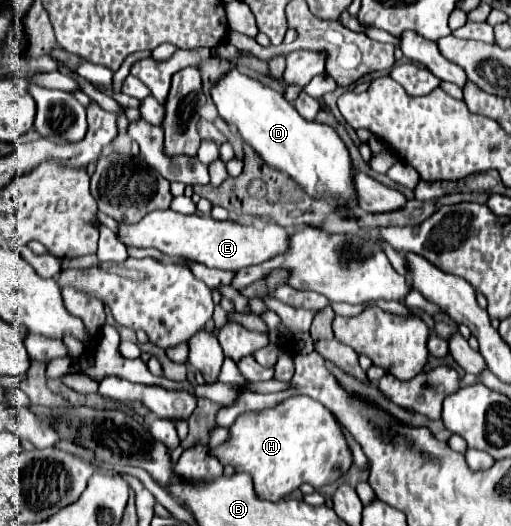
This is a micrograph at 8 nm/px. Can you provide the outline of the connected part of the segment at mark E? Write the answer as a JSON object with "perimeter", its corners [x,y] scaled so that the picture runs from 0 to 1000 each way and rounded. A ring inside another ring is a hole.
{"perimeter":[[[297,401],[266,428],[235,428],[231,454],[243,466],[262,470],[305,470],[329,489],[360,489],[391,496],[407,508],[466,515],[474,508],[509,504],[548,481],[564,477],[568,443],[540,424],[462,424],[462,420],[419,420],[399,409],[356,409],[344,401]]]}

